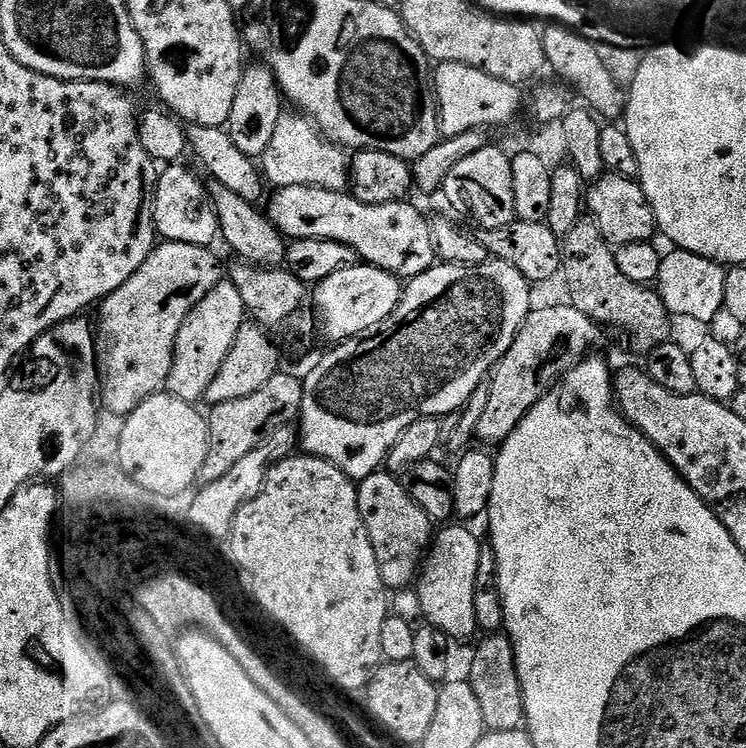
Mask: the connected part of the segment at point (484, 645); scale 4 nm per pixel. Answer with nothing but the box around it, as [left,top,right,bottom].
[466,634,526,732]

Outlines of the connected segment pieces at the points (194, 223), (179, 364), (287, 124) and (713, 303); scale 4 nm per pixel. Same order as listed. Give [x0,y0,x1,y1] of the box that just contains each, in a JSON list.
[[150,162,220,248],[166,282,246,404],[260,112,350,191],[655,250,726,324]]

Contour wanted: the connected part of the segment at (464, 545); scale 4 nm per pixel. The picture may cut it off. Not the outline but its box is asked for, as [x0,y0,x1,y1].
[416,525,482,639]

